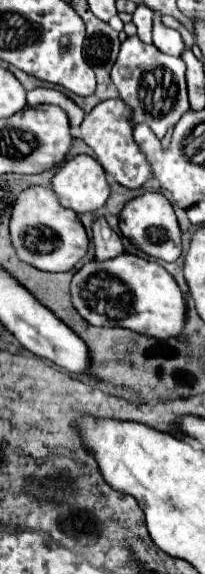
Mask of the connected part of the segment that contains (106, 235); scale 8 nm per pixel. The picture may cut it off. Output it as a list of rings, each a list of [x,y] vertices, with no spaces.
[[[104,217],[96,219],[92,231],[94,231],[94,247],[96,247],[96,259],[98,261],[114,259],[124,251],[120,235],[110,229],[110,225],[106,223]]]

